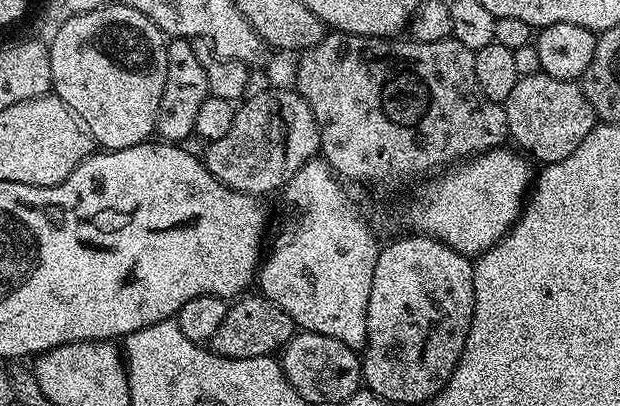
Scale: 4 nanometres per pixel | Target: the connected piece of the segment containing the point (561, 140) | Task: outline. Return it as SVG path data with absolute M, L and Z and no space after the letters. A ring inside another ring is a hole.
M543 73L520 76L502 106L511 142L516 142L513 144L525 156L541 159L539 162L544 165L570 157L570 153L574 153L574 149L578 149L578 145L582 145L582 141L586 141L588 134L598 126L594 109L590 101L586 101L579 82Z

